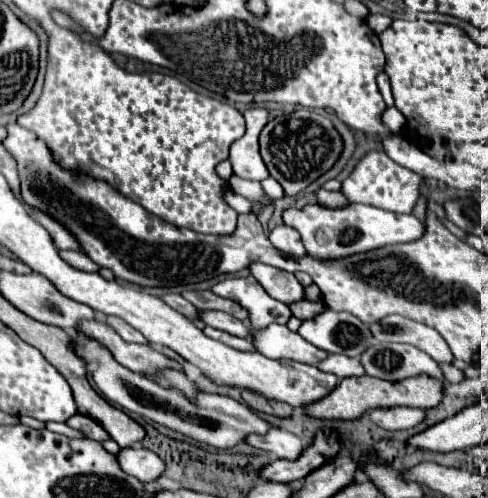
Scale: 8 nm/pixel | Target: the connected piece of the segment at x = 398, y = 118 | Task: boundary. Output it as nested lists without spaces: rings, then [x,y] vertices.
[[[397,107],[385,109],[381,121],[383,121],[383,125],[385,125],[389,131],[393,131],[393,133],[399,133],[399,131],[403,129],[403,125],[405,125],[405,117],[403,117],[403,113],[401,113]]]

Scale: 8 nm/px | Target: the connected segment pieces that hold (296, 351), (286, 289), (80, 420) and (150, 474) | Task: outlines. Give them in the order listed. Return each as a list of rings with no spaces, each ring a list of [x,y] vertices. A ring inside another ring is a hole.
[[[269,325],[263,331],[253,331],[253,345],[269,359],[291,359],[309,365],[319,365],[329,357],[327,351],[311,345],[299,333],[287,329],[287,325]]]
[[[253,263],[249,269],[251,269],[253,277],[265,287],[265,291],[273,299],[283,301],[287,305],[305,299],[305,289],[295,279],[295,275],[291,275],[287,271],[279,271],[277,267],[269,267],[263,263]]]
[[[75,415],[75,417],[71,417],[69,421],[67,421],[67,425],[69,427],[73,427],[73,429],[77,429],[77,431],[81,431],[85,437],[89,437],[89,439],[95,439],[95,441],[105,441],[105,439],[109,439],[109,435],[107,435],[107,431],[97,423],[97,421],[93,421],[91,417],[85,417],[85,415]]]
[[[141,443],[121,449],[117,461],[125,473],[139,477],[141,481],[155,481],[163,473],[163,459],[159,459],[157,453],[145,449]]]

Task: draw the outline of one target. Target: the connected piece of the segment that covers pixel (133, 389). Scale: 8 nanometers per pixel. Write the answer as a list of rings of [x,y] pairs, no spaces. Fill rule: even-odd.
[[[75,333],[73,351],[85,363],[93,363],[93,361],[97,363],[97,369],[93,371],[93,381],[99,387],[99,391],[103,393],[103,397],[107,397],[107,401],[111,401],[113,405],[117,405],[121,409],[147,417],[159,425],[165,425],[173,431],[179,431],[195,441],[207,443],[217,449],[229,449],[229,447],[235,447],[237,443],[243,443],[247,435],[253,435],[253,433],[263,435],[273,427],[269,421],[261,419],[253,409],[237,403],[231,397],[197,393],[195,401],[187,401],[187,397],[183,397],[183,393],[179,393],[177,389],[167,389],[167,387],[159,385],[155,379],[127,371],[123,365],[119,365],[115,361],[115,357],[111,357],[111,351],[105,345],[99,345],[99,341],[95,341],[83,333]]]

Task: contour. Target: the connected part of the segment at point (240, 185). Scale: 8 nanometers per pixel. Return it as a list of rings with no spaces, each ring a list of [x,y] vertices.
[[[233,174],[229,180],[229,185],[235,193],[247,198],[253,204],[266,203],[268,205],[271,203],[259,182],[244,180]]]

